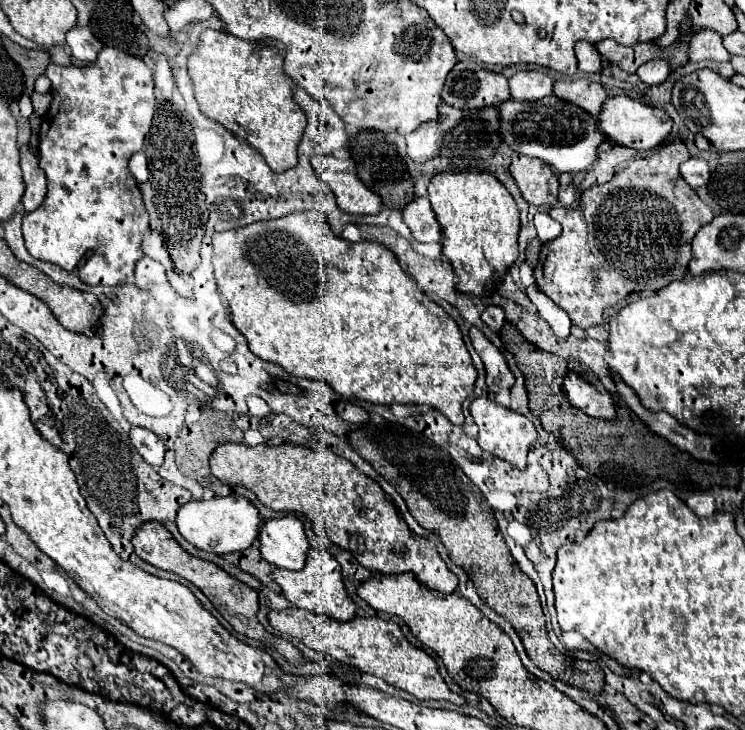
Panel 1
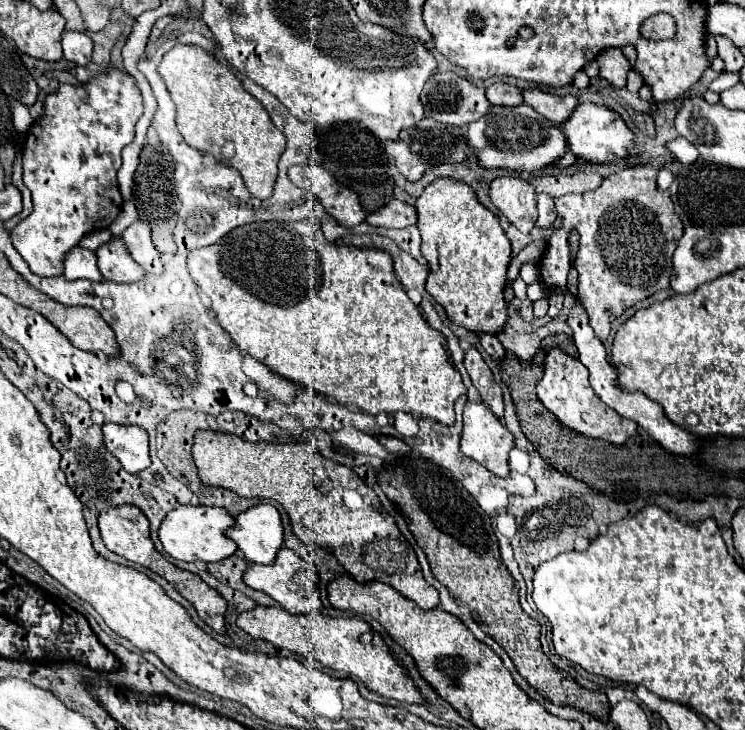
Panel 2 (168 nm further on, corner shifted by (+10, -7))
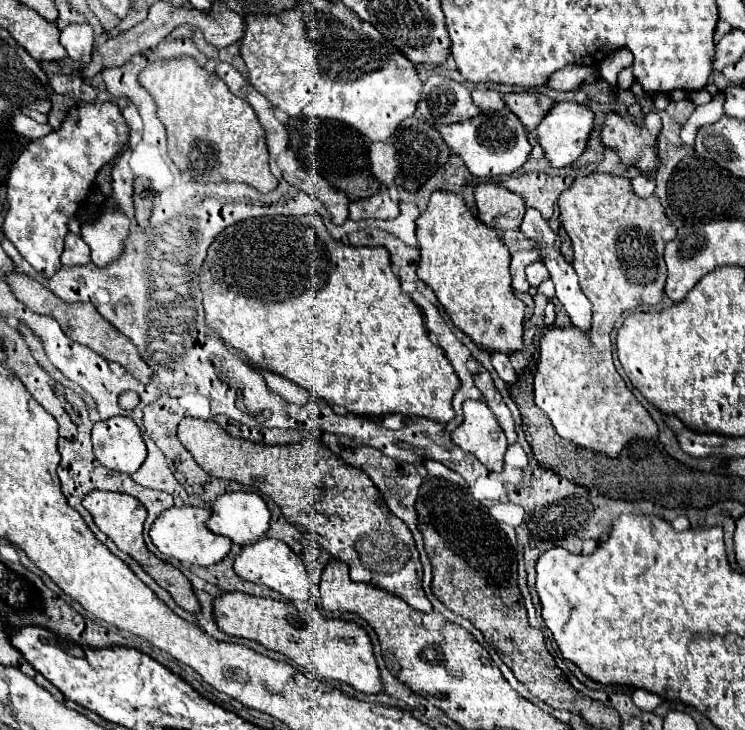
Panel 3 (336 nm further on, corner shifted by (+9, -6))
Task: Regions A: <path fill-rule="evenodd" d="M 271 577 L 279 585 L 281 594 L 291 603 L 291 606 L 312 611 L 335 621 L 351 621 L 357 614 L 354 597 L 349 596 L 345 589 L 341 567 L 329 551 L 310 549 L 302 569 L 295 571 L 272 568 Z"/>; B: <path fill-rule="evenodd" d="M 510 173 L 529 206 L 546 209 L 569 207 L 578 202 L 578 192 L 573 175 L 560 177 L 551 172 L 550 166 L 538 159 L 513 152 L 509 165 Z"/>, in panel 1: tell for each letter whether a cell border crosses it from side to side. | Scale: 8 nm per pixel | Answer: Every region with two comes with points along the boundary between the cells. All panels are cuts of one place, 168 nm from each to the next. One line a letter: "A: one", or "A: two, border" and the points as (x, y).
A: one
B: two, border (558, 176), (557, 200), (559, 205)

